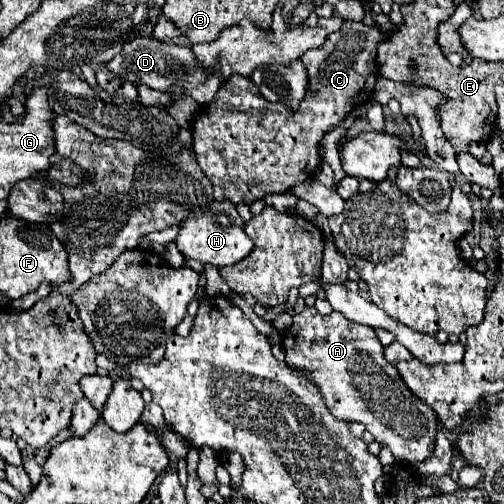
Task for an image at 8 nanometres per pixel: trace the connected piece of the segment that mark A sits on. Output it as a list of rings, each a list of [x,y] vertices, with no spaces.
[[[306,306],[300,314],[294,314],[282,346],[292,368],[310,372],[310,378],[320,386],[328,410],[338,420],[364,424],[382,446],[390,448],[396,462],[414,466],[432,454],[438,432],[436,414],[408,392],[396,366],[384,358],[384,346],[374,328],[348,322],[338,312],[322,316],[314,306]]]

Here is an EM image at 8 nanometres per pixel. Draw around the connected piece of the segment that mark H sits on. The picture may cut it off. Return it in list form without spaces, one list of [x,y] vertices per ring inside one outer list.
[[[212,202],[210,210],[200,218],[186,218],[182,222],[182,230],[176,238],[178,250],[202,264],[214,264],[214,266],[226,266],[236,264],[242,260],[248,252],[252,252],[252,238],[244,234],[244,220],[240,218],[236,204],[232,202]]]

